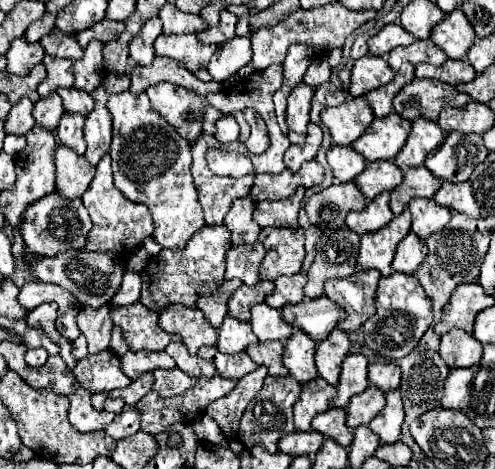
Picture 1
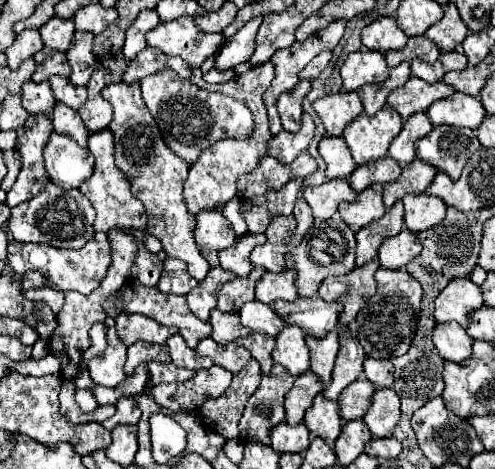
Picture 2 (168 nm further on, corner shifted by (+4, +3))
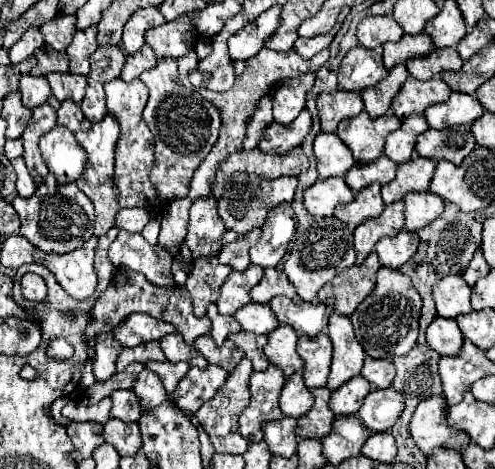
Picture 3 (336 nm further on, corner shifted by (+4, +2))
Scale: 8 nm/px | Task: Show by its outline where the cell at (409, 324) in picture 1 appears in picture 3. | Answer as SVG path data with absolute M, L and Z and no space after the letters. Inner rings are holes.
M381 268L377 272L377 286L369 298L365 298L351 316L355 336L361 342L363 350L371 358L391 358L407 354L419 332L419 312L421 296L415 290L411 278L399 270Z

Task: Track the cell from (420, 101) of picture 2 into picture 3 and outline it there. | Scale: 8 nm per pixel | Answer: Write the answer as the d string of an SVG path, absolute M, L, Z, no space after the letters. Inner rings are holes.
M435 76L431 82L421 82L417 78L407 78L401 92L393 98L391 110L399 120L405 120L409 114L423 114L427 106L445 102L451 94L451 88Z

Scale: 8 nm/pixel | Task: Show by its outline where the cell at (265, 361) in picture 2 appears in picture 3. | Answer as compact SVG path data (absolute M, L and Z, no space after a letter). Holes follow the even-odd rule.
M237 332L231 336L235 346L245 352L245 356L253 362L253 370L265 370L269 366L267 356L263 354L263 346L267 344L267 336L255 336L249 332Z

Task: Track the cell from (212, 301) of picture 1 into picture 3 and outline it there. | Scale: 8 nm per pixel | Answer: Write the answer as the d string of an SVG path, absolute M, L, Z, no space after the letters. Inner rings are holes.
M217 256L197 258L195 268L187 278L185 288L189 290L195 306L195 316L205 316L207 306L217 302L221 284L227 280L227 276L233 272L231 266L219 264Z

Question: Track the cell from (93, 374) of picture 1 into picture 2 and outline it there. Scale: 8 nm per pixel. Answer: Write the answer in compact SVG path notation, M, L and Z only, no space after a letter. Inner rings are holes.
M107 333L107 349L89 361L89 375L93 383L103 387L115 387L125 379L125 365L127 347L115 333Z

